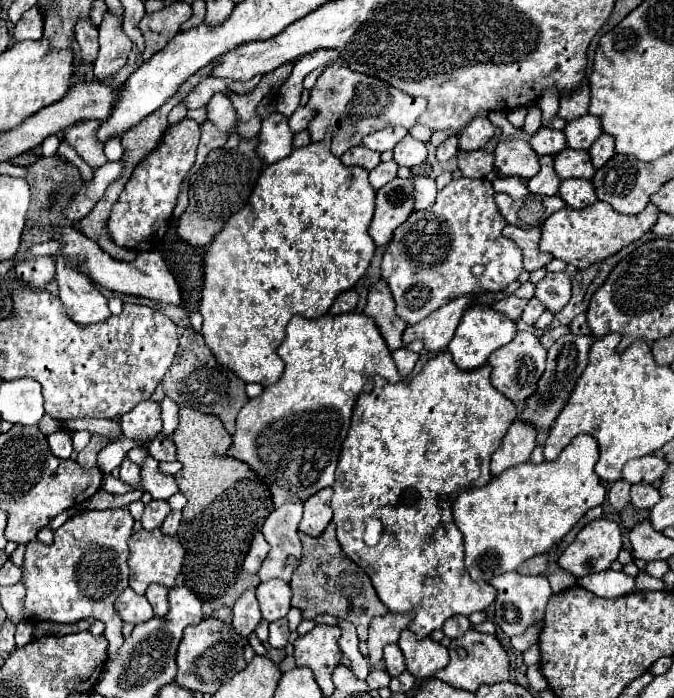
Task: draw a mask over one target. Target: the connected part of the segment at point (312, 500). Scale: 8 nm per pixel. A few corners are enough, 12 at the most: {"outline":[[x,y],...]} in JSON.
{"outline":[[333,489],[305,501],[299,531],[317,537],[331,521]]}

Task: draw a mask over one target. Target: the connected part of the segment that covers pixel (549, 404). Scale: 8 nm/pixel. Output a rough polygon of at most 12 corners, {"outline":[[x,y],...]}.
{"outline":[[571,331],[549,349],[519,419],[549,429],[587,365],[591,335]]}

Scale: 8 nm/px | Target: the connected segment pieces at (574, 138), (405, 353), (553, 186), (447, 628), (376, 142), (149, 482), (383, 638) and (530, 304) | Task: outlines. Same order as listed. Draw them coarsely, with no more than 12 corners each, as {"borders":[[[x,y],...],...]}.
{"borders":[[[593,115],[567,121],[565,139],[573,149],[589,149],[603,133]],[[403,347],[393,351],[401,377],[411,375],[419,355]],[[539,157],[541,171],[527,181],[531,193],[555,195],[561,179],[553,157]],[[453,615],[445,621],[447,637],[457,639],[469,627],[465,615]],[[387,127],[363,137],[371,151],[393,149],[409,131]],[[147,455],[141,465],[143,489],[153,499],[169,499],[179,491],[159,461]],[[387,613],[369,625],[369,663],[383,659],[383,647],[397,643],[413,613]],[[535,297],[527,301],[521,319],[533,325],[545,311]]]}

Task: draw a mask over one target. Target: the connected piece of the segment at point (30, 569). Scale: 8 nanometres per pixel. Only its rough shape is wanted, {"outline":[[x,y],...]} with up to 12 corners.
{"outline":[[127,509],[83,511],[25,545],[27,621],[105,623],[129,587]]}

